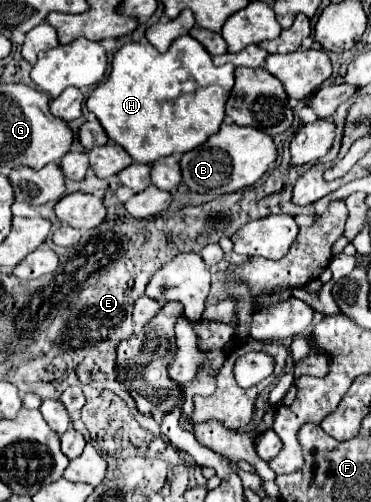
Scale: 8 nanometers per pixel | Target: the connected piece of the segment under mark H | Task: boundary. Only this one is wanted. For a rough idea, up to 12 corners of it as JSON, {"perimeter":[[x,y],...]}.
{"perimeter":[[130,42],[86,108],[136,162],[218,132],[234,66]]}

